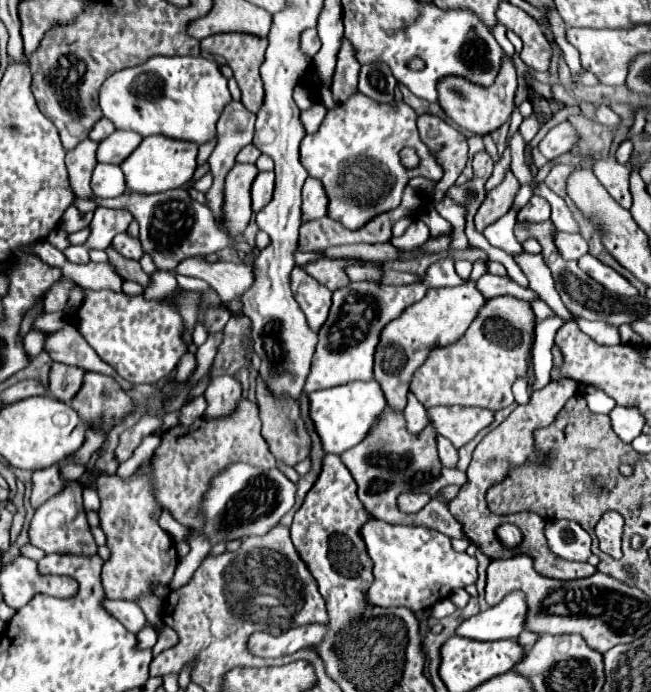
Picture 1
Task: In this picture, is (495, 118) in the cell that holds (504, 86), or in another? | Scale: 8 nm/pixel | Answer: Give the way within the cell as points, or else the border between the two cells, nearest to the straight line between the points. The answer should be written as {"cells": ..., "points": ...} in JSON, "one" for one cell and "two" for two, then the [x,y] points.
{"cells":"one","points":[[491,98]]}

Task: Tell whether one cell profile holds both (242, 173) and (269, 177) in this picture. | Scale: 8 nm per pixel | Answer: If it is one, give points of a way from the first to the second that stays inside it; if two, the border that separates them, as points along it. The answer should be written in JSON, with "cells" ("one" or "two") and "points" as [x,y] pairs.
{"cells":"two","points":[[254,213],[252,209],[251,188],[253,182],[255,181],[255,178],[257,177],[257,174],[259,174],[260,171]]}

